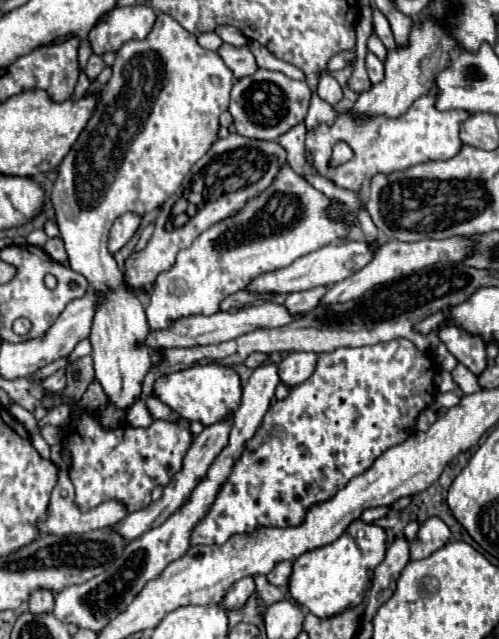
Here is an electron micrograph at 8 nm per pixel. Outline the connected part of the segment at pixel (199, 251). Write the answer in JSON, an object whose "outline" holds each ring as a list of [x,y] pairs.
{"outline":[[[282,163],[278,177],[272,181],[268,189],[264,189],[258,197],[250,199],[238,213],[214,223],[210,229],[202,231],[190,247],[180,249],[176,255],[176,263],[166,271],[160,273],[154,281],[150,291],[150,305],[146,307],[148,325],[152,331],[166,329],[172,321],[188,315],[214,315],[220,311],[220,303],[236,293],[246,289],[254,277],[262,273],[270,273],[294,263],[298,257],[320,249],[322,245],[330,245],[334,241],[342,241],[350,235],[352,225],[346,219],[332,219],[332,211],[340,205],[326,197],[322,191],[314,189],[304,177],[296,175],[288,163]]]}

